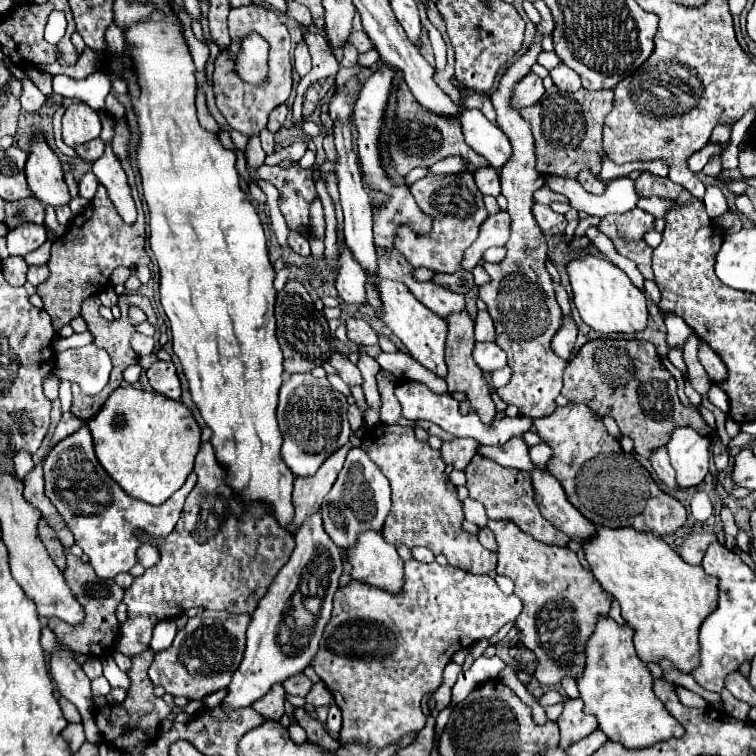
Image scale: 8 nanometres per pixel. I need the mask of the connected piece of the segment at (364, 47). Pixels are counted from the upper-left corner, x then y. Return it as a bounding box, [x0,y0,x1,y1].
[349,14,375,54]

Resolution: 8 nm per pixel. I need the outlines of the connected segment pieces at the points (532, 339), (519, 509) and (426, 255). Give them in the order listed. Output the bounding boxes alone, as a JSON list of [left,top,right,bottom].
[[479,46,565,418],[465,454,571,546],[393,174,489,272]]

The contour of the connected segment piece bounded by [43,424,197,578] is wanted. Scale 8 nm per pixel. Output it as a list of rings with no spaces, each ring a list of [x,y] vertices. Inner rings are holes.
[[[87,424],[75,434],[61,440],[45,458],[45,494],[73,532],[77,546],[89,556],[91,566],[99,578],[115,578],[119,572],[129,572],[135,564],[135,552],[141,546],[133,530],[143,528],[151,536],[167,536],[179,520],[183,502],[193,490],[197,476],[189,476],[187,482],[169,496],[163,504],[153,506],[127,496],[111,478],[105,474],[93,452],[93,438]]]

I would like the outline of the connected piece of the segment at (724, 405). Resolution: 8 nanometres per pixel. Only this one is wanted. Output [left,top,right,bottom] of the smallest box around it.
[707,386,729,412]

